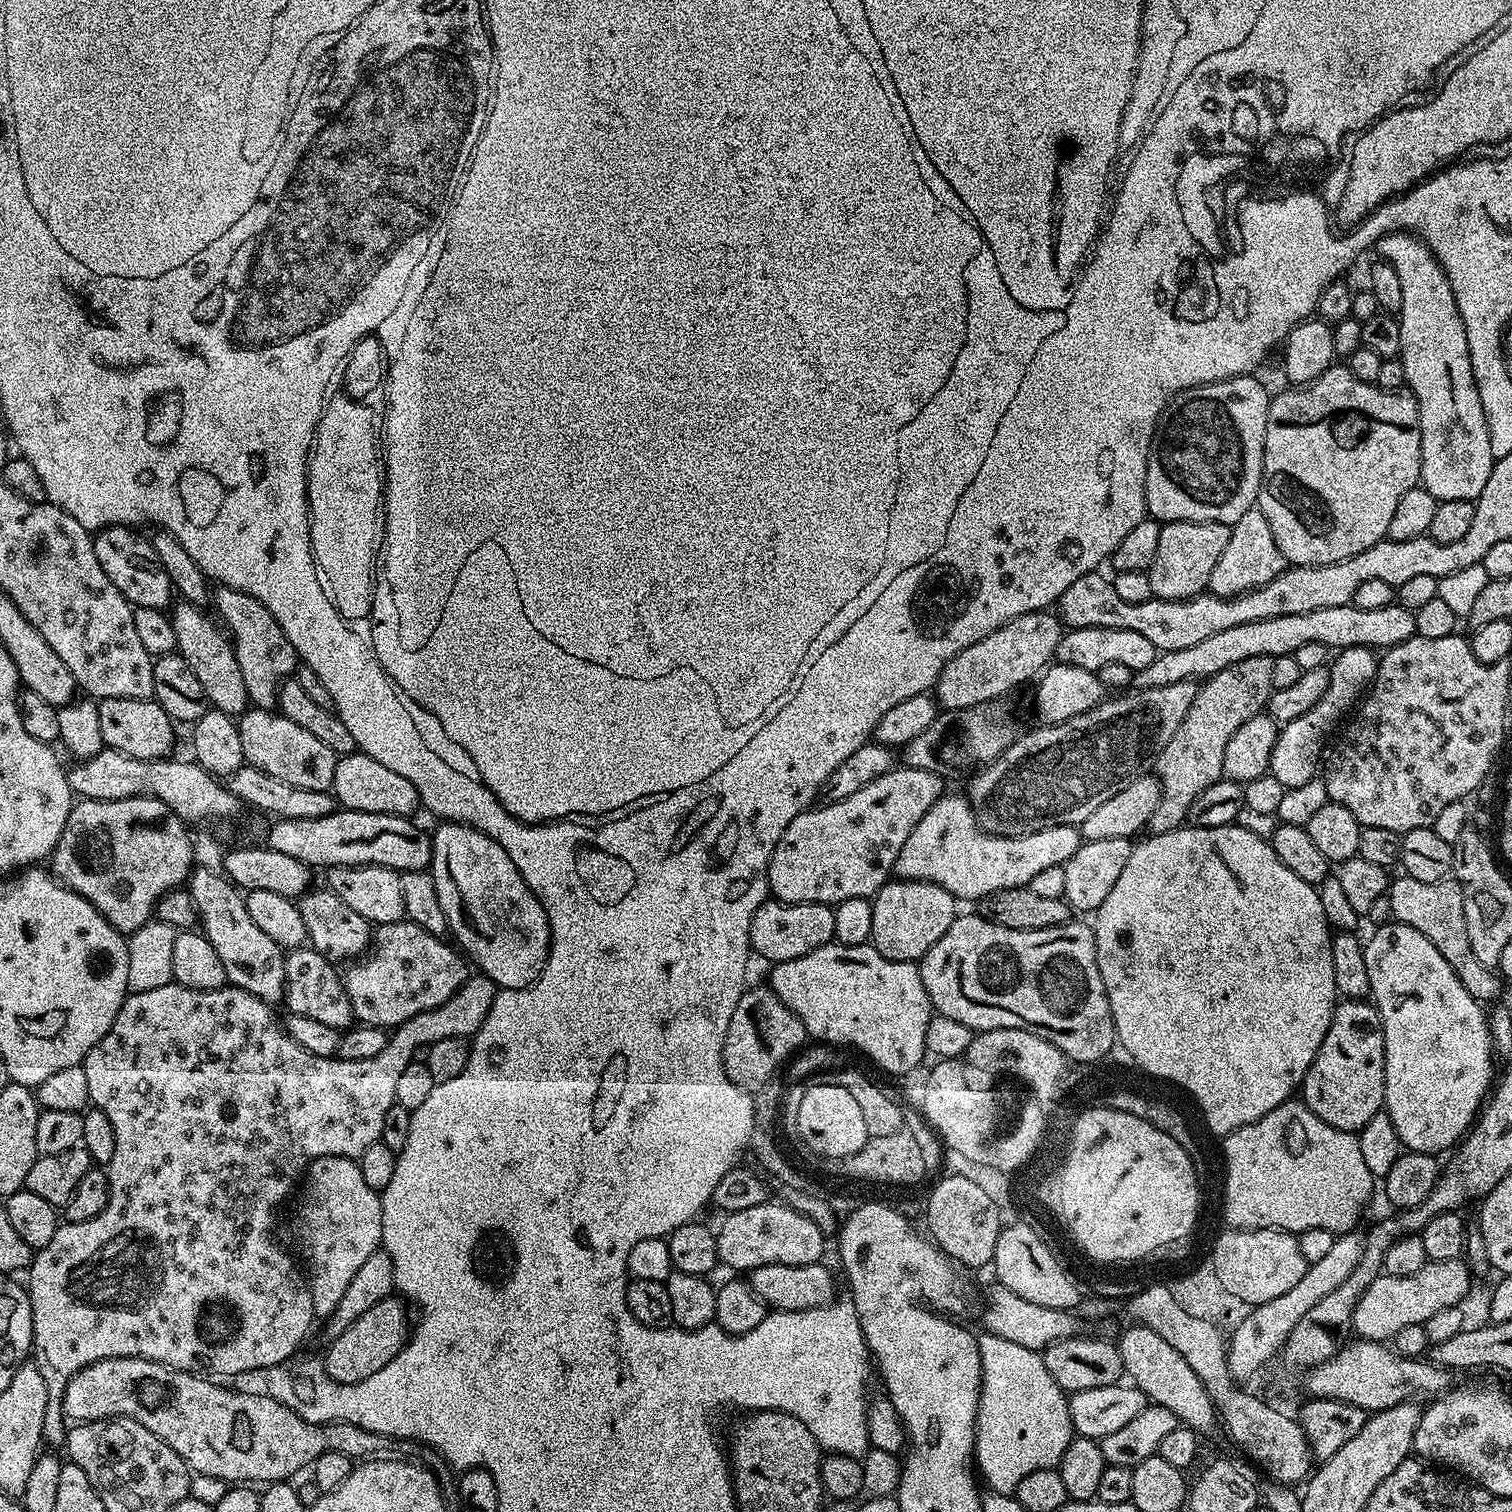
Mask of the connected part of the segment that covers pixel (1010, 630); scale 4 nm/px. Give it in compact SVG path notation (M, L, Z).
M1045 610L1022 614L1009 624L1004 624L998 630L994 630L994 634L986 634L986 638L974 642L974 646L966 646L966 650L962 650L954 658L950 658L950 662L940 671L940 676L934 685L934 699L937 705L944 710L955 710L978 706L991 700L999 701L1004 698L1000 696L1014 691L1019 684L1024 684L1027 680L1032 679L1035 681L1044 669L1053 663L1065 631L1066 628L1061 617L1055 611Z

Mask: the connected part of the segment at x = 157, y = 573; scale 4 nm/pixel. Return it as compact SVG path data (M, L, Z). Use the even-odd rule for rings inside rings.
M111 524L109 528L99 529L92 536L94 558L98 558L98 566L106 570L106 578L110 578L110 582L118 586L118 590L128 599L129 604L138 608L167 609L173 603L172 596L174 597L170 578L160 565L151 539L143 540L136 532L139 531L127 524Z

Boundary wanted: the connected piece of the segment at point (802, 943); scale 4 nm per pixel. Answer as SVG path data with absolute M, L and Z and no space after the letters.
M769 898L752 919L751 951L771 962L802 958L802 954L810 954L810 950L833 943L835 917L835 911L826 904L786 904L782 900Z

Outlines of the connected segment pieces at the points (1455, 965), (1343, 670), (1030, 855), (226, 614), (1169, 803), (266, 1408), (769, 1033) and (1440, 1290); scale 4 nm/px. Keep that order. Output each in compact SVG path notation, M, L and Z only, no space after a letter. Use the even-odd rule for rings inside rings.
M1407 874L1393 879L1390 884L1392 898L1392 914L1399 923L1406 926L1414 926L1450 962L1450 966L1460 975L1460 981L1466 986L1470 995L1481 1002L1492 1000L1500 992L1501 977L1491 976L1489 965L1483 964L1474 954L1470 946L1470 938L1466 930L1466 914L1464 913L1464 895L1455 879L1445 878L1438 882L1418 882L1418 878Z
M1371 647L1342 648L1337 656L1340 657L1337 660L1335 657L1330 664L1326 694L1322 694L1320 701L1310 710L1306 710L1306 714L1289 720L1279 729L1270 772L1276 775L1286 788L1302 786L1317 779L1316 767L1319 766L1320 755L1324 752L1324 735L1339 722L1340 715L1348 707L1351 709L1361 699L1362 693L1376 679L1378 656Z
M945 794L930 806L922 822L906 838L894 872L901 880L941 884L951 896L976 902L1003 888L1031 885L1034 874L1046 870L1046 866L1062 866L1079 850L1081 843L1079 827L1070 824L1027 832L1024 836L997 836L980 827L967 795Z
M223 586L215 589L214 600L215 596L217 612L215 615L230 633L232 648L236 651L238 658L238 666L242 666L242 682L246 682L246 694L249 701L258 708L275 709L278 704L280 685L298 668L298 657L290 638L286 638L274 614L270 614L270 610L266 610L266 606L258 602L258 598L250 594L242 594L242 590Z
M1270 656L1246 658L1246 662L1226 666L1226 670L1207 677L1197 687L1186 718L1156 760L1154 772L1160 782L1160 801L1158 810L1150 814L1147 831L1151 835L1166 834L1181 827L1188 820L1188 811L1197 798L1222 779L1230 738L1234 738L1234 732L1242 726L1242 722L1250 722L1250 718L1261 715L1268 707L1268 700L1274 691L1272 661Z
M140 1356L110 1358L86 1366L70 1378L64 1391L64 1414L69 1421L106 1420L109 1416L128 1416L146 1430L162 1437L188 1463L193 1473L229 1482L288 1482L295 1472L315 1464L323 1452L340 1452L346 1439L346 1424L311 1424L281 1400L259 1391L235 1392L223 1388L215 1379L195 1372L182 1372Z
M749 987L740 996L734 1018L730 1018L730 1030L726 1030L724 1069L736 1084L756 1090L759 1084L766 1083L780 1067L780 1071L785 1067L789 1057L805 1043L803 1040L806 1040L804 1023L784 1004L773 988Z
M1463 1259L1433 1260L1418 1270L1418 1274L1409 1276L1376 1276L1356 1307L1352 1331L1360 1338L1391 1341L1404 1326L1426 1325L1438 1310L1457 1307L1471 1290L1472 1280L1473 1273Z

